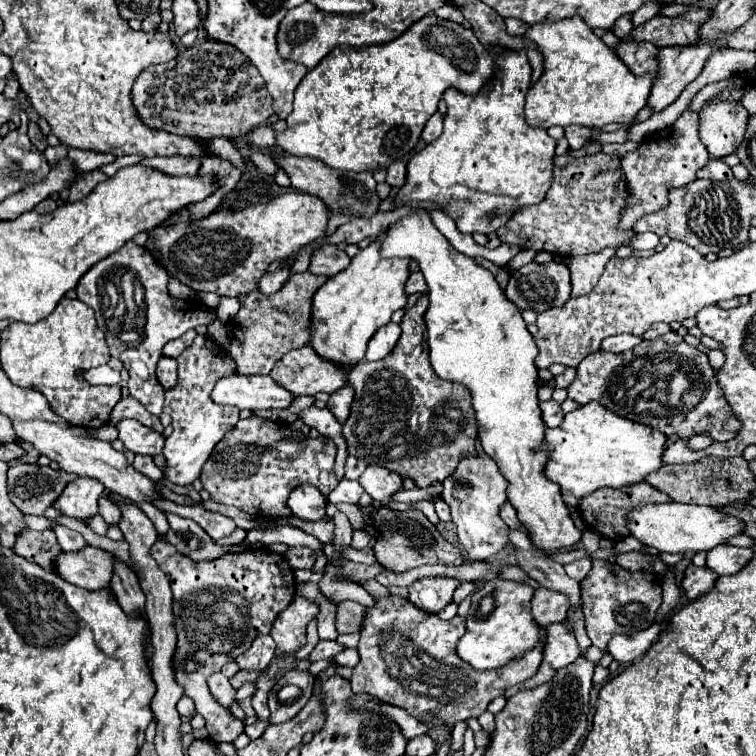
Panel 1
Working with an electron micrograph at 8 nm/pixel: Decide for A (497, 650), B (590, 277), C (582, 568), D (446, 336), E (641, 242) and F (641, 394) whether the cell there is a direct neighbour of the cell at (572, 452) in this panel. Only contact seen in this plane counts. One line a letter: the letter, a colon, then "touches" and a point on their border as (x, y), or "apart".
A: apart
B: apart
C: apart
D: touches (546, 477)
E: apart
F: touches (624, 417)

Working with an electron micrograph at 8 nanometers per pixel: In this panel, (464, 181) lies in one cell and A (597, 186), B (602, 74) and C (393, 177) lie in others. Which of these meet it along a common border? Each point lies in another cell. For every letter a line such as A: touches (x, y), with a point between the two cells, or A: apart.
A: touches (531, 204)
B: touches (524, 113)
C: touches (406, 175)

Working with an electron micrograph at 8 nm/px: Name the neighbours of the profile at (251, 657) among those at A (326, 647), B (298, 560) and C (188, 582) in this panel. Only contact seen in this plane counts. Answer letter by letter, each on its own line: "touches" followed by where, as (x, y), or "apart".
A: apart
B: apart
C: touches (252, 643)

